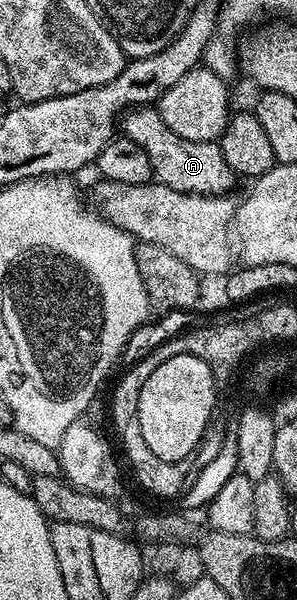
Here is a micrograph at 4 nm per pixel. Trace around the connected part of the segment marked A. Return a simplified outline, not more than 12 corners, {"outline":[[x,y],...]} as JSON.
{"outline":[[135,107],[124,136],[157,184],[221,197],[236,175],[217,141],[180,139],[157,108]]}

